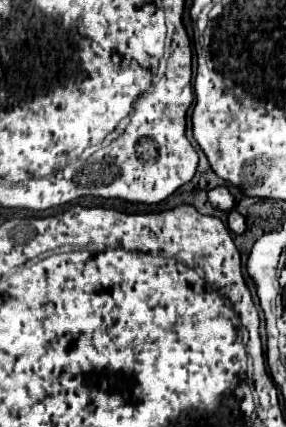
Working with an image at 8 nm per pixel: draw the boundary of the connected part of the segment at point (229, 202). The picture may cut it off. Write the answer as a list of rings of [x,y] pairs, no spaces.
[[[225,185],[209,189],[207,195],[209,195],[209,201],[211,201],[213,207],[223,209],[223,211],[231,211],[233,209],[233,195],[229,193],[229,189]]]

